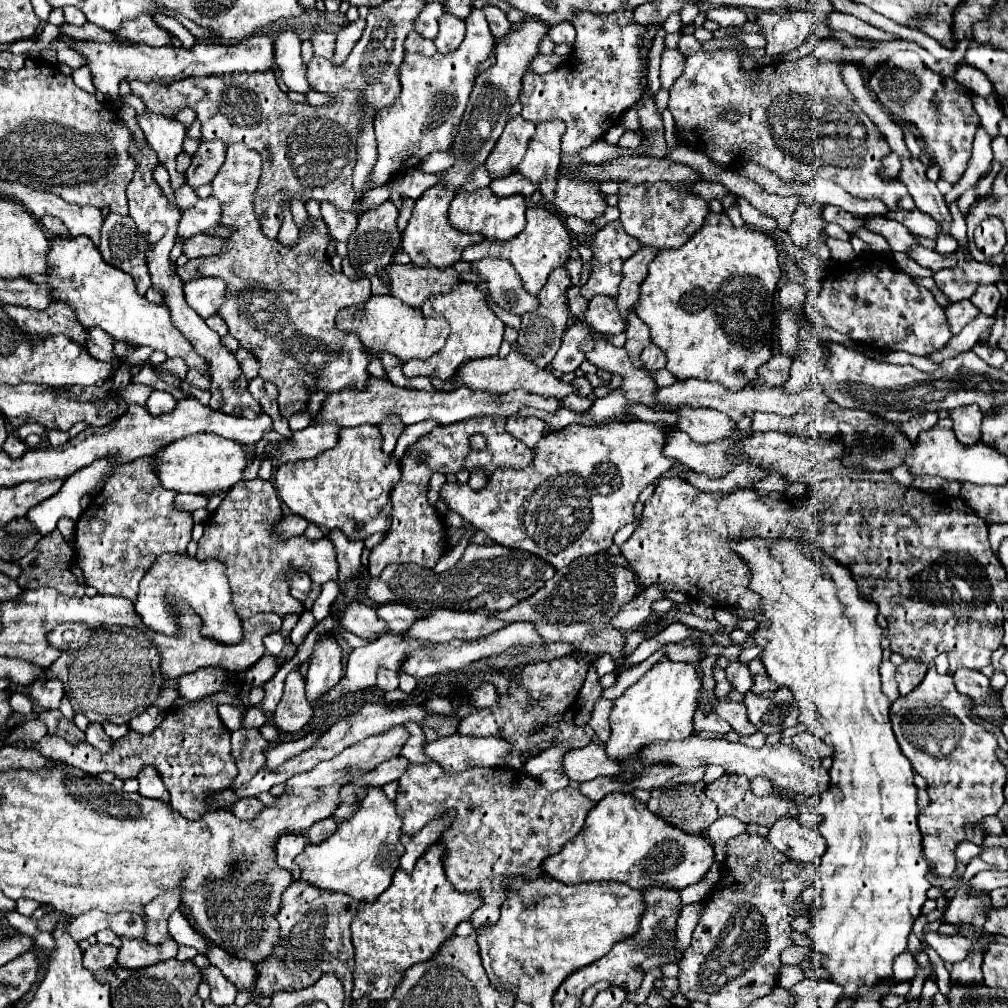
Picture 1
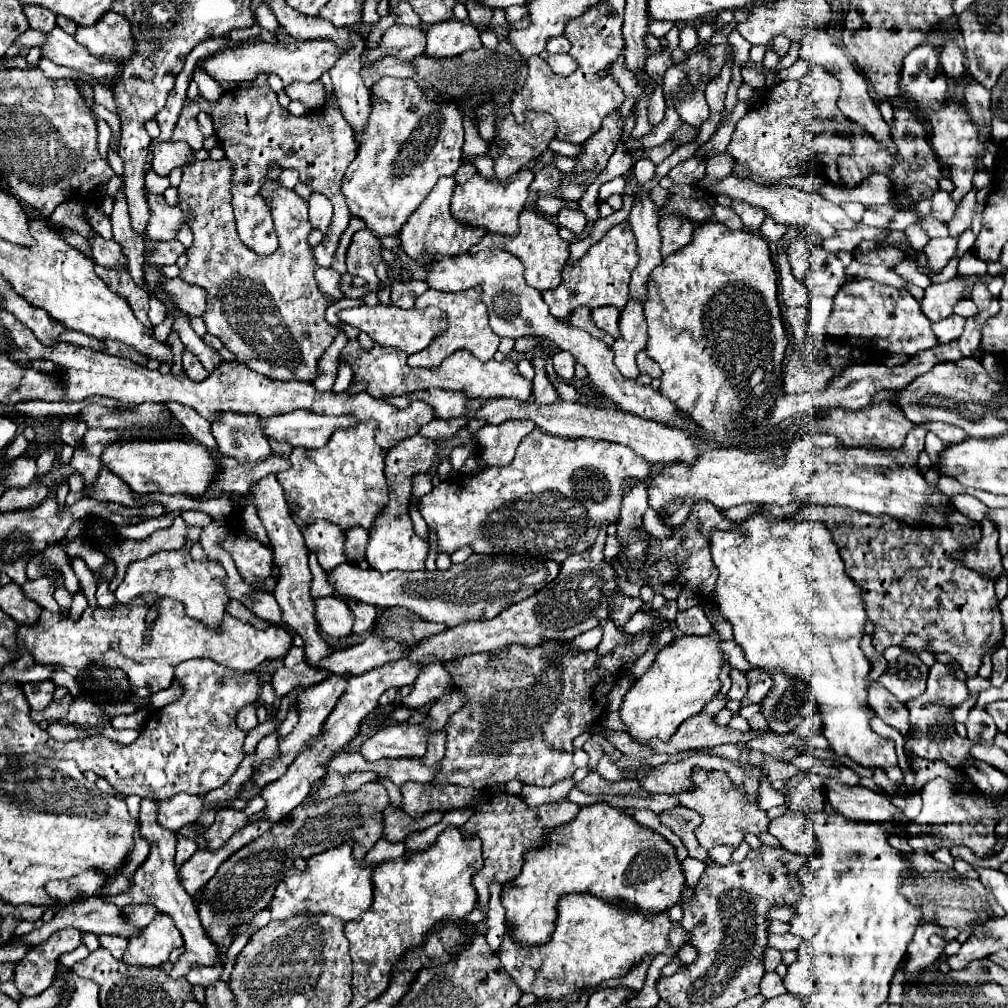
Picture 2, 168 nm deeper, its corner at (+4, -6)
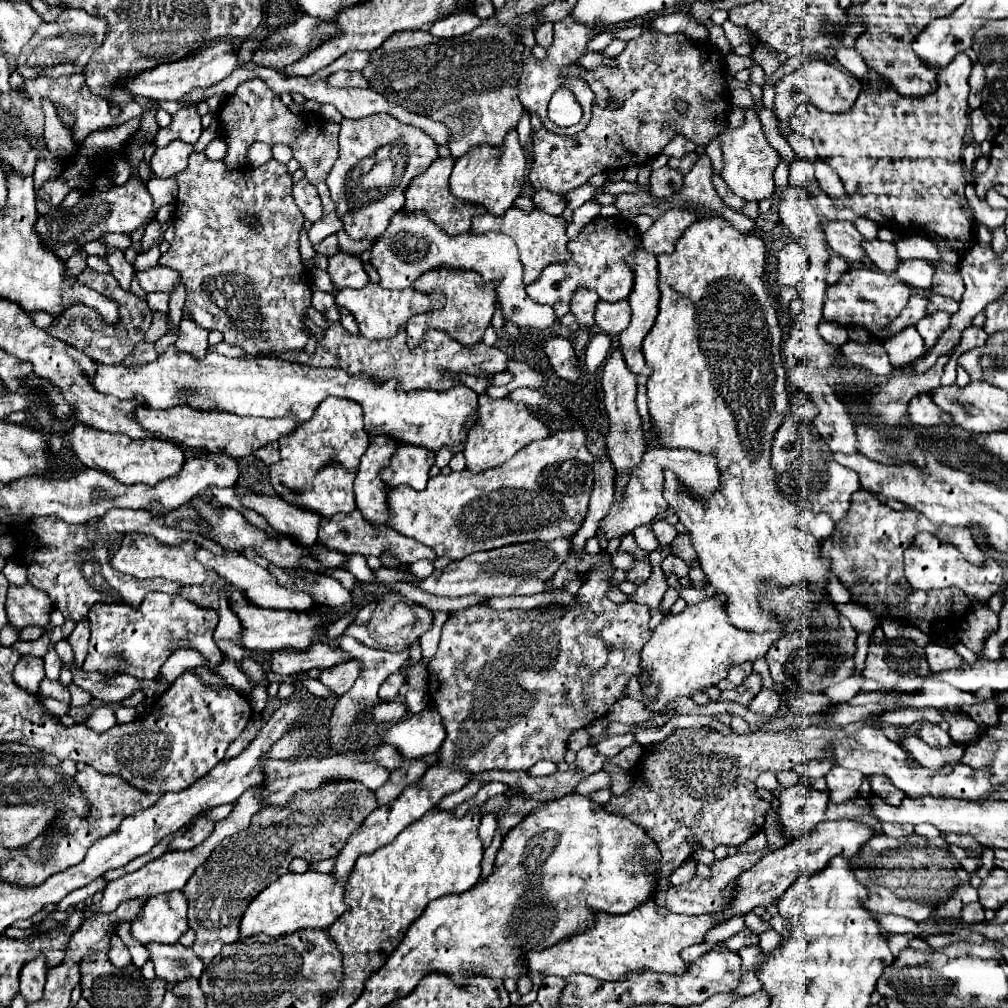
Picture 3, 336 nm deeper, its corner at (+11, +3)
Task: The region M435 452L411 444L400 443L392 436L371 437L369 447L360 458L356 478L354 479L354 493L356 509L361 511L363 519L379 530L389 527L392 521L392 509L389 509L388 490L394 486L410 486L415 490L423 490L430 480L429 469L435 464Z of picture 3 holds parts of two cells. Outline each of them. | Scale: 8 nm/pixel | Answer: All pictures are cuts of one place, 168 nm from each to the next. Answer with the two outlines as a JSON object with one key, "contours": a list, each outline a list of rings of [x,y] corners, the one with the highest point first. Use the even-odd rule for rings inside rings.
{"contours":[[[[375,435],[371,437],[369,447],[362,458],[360,458],[356,478],[354,479],[356,509],[361,511],[363,519],[370,527],[375,527],[379,530],[387,529],[392,521],[392,509],[389,509],[388,502],[390,486],[384,482],[381,474],[389,466],[393,453],[399,447],[400,441],[394,440],[392,436]]],[[[400,443],[400,447],[393,453],[389,466],[382,471],[381,477],[390,488],[404,485],[415,490],[423,490],[430,480],[429,469],[435,464],[435,452]]]]}

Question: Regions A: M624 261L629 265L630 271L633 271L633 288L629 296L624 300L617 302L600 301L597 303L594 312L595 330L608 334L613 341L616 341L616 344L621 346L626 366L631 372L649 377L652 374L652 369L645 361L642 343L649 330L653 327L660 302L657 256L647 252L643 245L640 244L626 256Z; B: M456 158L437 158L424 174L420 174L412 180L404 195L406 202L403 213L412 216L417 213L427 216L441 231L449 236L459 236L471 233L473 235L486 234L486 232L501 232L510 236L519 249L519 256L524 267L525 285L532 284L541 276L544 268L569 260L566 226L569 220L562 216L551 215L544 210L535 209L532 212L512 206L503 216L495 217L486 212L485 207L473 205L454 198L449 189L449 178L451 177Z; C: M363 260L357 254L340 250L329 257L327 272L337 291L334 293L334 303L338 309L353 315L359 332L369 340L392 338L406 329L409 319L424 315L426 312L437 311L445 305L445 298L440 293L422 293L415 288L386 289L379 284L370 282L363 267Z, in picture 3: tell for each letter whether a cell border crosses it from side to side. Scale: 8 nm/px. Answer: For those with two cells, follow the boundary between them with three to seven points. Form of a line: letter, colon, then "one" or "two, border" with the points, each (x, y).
A: two, border (626, 299), (631, 310), (630, 319), (616, 340)
B: two, border (487, 213), (476, 215), (471, 220), (470, 232)
C: two, border (369, 282), (359, 288), (346, 286), (340, 287), (337, 290)

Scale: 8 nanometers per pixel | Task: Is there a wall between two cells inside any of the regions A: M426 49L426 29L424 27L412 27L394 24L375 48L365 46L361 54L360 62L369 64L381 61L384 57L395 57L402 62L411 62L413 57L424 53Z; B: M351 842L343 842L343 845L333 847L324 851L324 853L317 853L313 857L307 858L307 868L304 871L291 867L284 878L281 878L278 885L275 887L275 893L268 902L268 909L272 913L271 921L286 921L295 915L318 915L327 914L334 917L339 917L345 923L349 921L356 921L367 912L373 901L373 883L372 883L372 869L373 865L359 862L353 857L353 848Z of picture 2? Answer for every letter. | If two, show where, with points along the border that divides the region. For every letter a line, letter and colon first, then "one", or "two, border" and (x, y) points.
A: one
B: one

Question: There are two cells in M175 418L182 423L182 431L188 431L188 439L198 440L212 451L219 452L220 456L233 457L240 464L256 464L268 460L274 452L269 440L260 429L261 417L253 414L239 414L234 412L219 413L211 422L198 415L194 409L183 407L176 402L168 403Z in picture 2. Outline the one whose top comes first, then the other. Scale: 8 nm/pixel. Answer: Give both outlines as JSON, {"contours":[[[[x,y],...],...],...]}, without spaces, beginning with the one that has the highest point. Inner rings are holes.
{"contours":[[[[176,402],[168,403],[168,408],[171,409],[175,418],[182,423],[182,431],[188,431],[188,439],[198,440],[204,446],[207,446],[212,451],[219,452],[219,446],[211,433],[211,422],[198,415],[194,409],[183,407]]],[[[234,412],[219,413],[211,421],[211,433],[219,446],[220,456],[233,457],[240,464],[256,464],[268,460],[274,452],[269,440],[260,429],[261,417],[253,414],[239,414]]]]}

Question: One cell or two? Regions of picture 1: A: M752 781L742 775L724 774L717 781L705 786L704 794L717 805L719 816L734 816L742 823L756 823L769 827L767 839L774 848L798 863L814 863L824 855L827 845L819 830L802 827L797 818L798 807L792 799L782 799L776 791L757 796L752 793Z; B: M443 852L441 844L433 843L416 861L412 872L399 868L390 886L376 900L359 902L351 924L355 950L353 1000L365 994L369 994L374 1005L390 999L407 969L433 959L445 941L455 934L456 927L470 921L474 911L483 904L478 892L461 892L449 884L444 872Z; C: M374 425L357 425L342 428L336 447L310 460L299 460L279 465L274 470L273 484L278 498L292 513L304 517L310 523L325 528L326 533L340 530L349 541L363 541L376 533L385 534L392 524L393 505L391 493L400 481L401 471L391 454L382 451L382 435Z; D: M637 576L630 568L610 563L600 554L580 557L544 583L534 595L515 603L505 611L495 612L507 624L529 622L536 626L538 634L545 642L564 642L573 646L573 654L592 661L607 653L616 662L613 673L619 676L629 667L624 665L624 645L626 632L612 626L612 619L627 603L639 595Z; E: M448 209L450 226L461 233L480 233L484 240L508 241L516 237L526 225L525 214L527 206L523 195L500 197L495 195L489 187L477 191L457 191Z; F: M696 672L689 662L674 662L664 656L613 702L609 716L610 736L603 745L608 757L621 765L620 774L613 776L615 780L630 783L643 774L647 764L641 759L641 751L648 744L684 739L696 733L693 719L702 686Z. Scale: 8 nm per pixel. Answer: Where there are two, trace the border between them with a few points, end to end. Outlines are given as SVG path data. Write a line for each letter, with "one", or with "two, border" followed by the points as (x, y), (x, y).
A: two, border (796, 818), (785, 815), (778, 818), (769, 827)
B: one
C: one
D: one
E: one
F: one

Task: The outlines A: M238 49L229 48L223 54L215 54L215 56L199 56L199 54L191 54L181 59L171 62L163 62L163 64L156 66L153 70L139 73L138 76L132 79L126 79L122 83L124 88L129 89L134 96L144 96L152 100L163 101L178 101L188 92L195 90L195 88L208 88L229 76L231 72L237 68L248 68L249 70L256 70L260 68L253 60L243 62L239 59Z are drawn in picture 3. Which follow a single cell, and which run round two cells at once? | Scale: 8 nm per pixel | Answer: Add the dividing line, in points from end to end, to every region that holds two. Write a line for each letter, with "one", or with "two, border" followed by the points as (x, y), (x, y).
A: one

